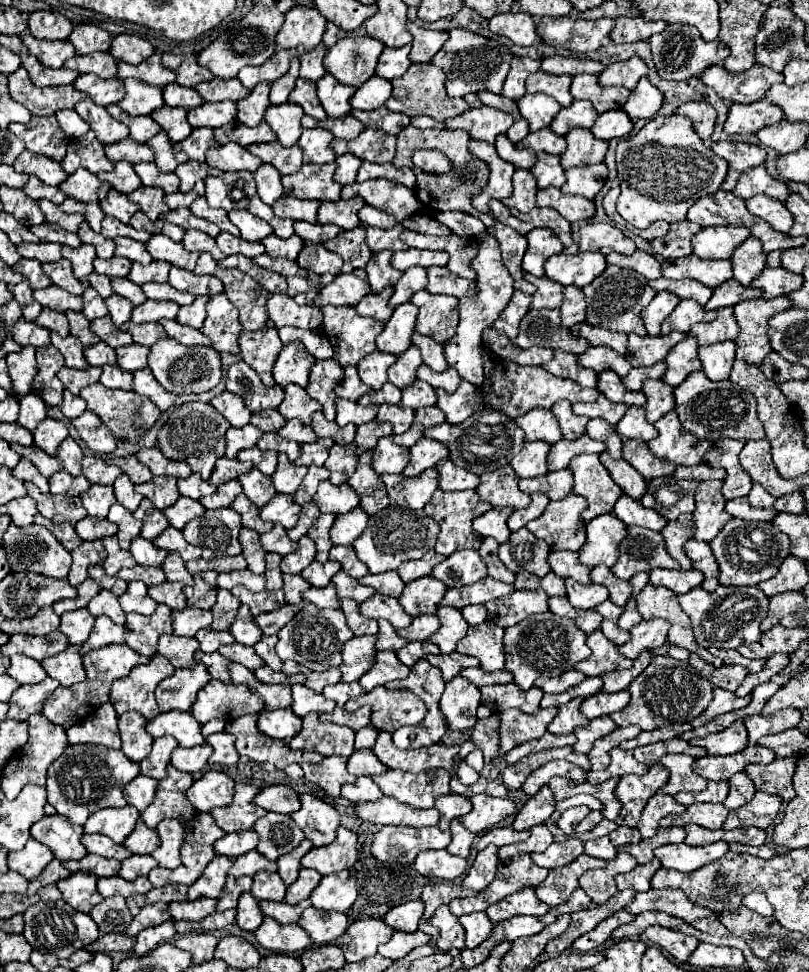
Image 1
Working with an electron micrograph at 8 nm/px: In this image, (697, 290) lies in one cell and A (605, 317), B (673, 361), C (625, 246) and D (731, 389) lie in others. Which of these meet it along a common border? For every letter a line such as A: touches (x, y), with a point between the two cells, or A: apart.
A: touches (651, 286)
B: apart
C: apart
D: apart

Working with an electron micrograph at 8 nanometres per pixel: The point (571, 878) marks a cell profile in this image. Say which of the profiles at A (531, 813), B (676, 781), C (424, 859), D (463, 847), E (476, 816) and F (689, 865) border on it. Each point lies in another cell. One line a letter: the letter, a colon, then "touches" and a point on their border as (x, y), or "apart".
A: apart
B: apart
C: apart
D: apart
E: apart
F: apart

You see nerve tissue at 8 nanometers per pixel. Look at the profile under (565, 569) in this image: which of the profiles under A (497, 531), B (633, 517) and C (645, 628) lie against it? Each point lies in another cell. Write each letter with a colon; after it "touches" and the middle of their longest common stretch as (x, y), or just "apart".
A: apart
B: apart
C: apart

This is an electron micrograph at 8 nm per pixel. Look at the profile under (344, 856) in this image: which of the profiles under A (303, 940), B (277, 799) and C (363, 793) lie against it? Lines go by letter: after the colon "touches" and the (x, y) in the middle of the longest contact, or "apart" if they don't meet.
A: apart
B: apart
C: apart

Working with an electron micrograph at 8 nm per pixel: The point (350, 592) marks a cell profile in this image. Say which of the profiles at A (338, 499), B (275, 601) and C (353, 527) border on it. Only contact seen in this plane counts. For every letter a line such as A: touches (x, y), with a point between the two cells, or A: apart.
A: apart
B: apart
C: apart

